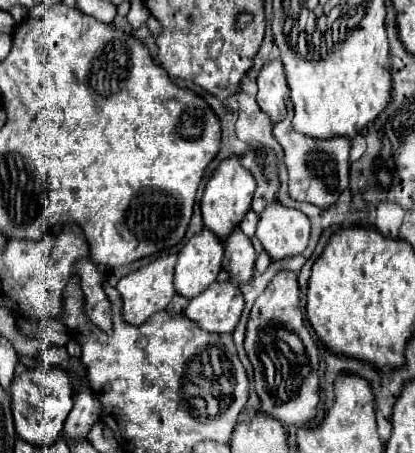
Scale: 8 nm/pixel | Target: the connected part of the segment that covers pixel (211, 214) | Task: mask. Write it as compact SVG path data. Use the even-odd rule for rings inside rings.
M231 157L225 159L217 171L213 173L213 177L209 179L203 199L201 199L201 213L203 213L203 223L209 231L213 231L219 239L225 239L231 235L231 231L235 227L239 227L241 219L245 217L245 213L251 209L251 199L255 193L255 179L253 175L241 167L239 157Z

